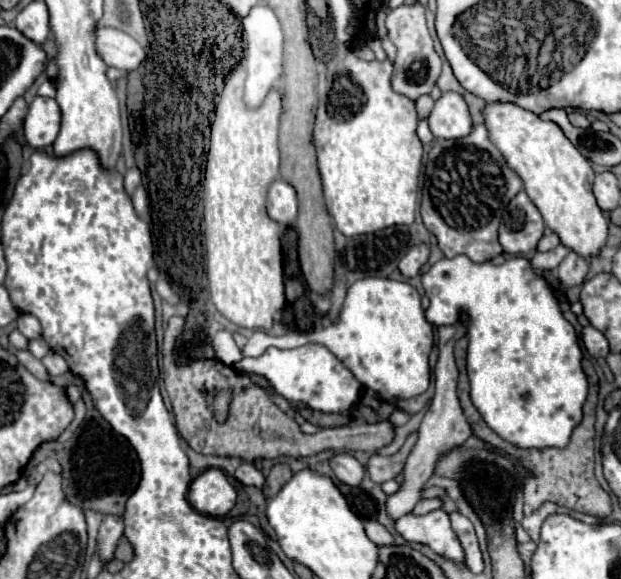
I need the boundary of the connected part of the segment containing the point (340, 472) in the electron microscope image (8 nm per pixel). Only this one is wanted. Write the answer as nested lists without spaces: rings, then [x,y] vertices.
[[[339,453],[339,455],[333,455],[329,459],[329,465],[335,473],[335,477],[341,481],[341,483],[347,483],[347,485],[353,485],[357,487],[365,475],[365,469],[363,465],[353,457],[353,455],[347,455],[347,453]]]

